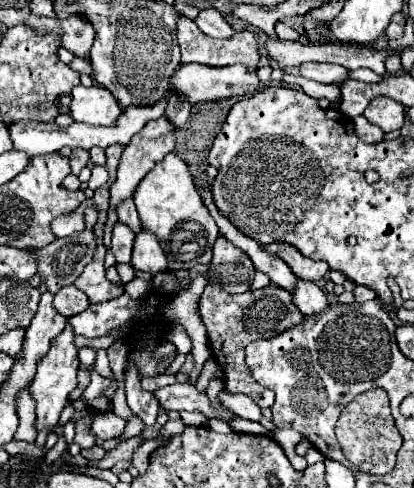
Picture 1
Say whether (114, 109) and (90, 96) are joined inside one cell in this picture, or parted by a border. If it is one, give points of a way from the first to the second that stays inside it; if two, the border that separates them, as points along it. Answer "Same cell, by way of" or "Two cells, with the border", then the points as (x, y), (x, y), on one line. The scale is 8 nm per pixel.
Same cell, by way of (103, 103)

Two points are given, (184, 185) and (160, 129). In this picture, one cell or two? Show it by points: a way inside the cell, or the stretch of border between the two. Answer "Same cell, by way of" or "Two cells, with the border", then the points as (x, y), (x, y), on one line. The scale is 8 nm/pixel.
Two cells, with the border (133, 198), (140, 181), (156, 166), (156, 163), (162, 161), (168, 153), (173, 152)

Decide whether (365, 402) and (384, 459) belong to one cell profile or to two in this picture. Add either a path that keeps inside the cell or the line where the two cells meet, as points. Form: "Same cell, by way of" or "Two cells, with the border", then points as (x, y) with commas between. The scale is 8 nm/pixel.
Same cell, by way of (373, 431)

